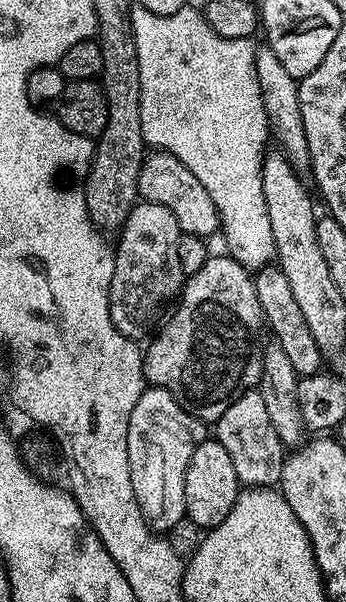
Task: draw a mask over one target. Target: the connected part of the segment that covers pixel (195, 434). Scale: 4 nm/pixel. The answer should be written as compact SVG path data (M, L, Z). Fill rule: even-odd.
M148 386L138 396L134 412L130 412L130 424L126 436L130 484L134 484L134 496L148 525L156 532L168 532L186 515L186 468L194 448L206 441L206 423L196 418L170 392L157 386Z

